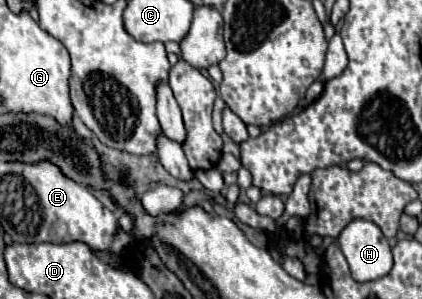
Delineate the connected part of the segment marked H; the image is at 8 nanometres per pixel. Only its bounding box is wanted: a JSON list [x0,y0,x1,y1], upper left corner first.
[338,219,392,283]

